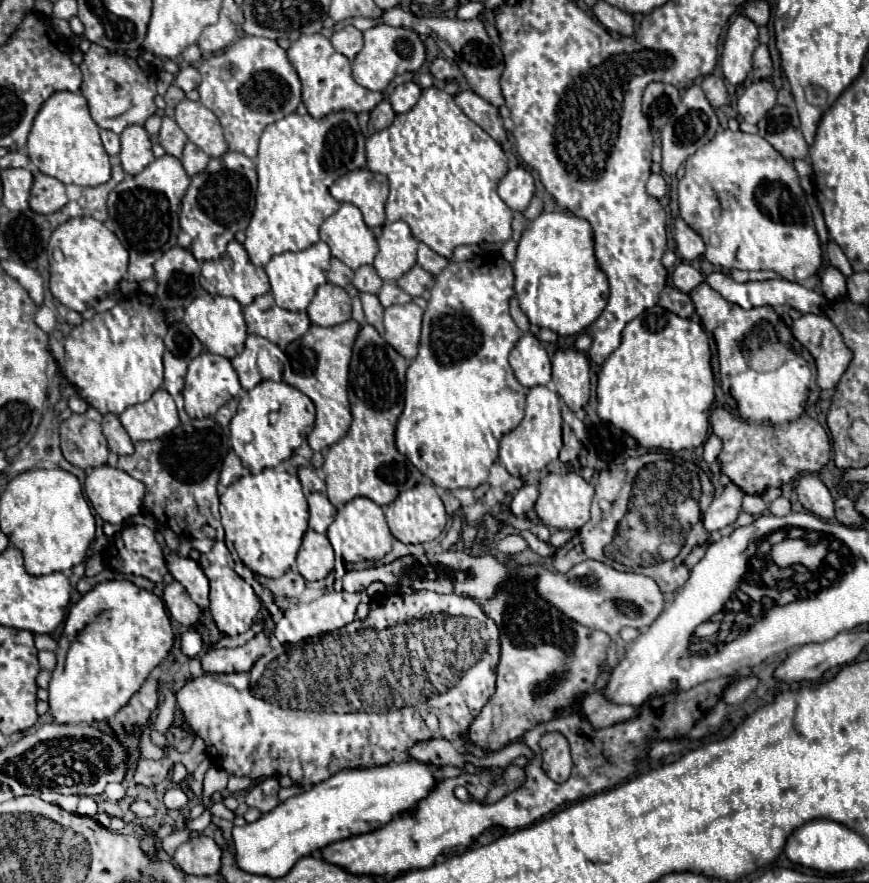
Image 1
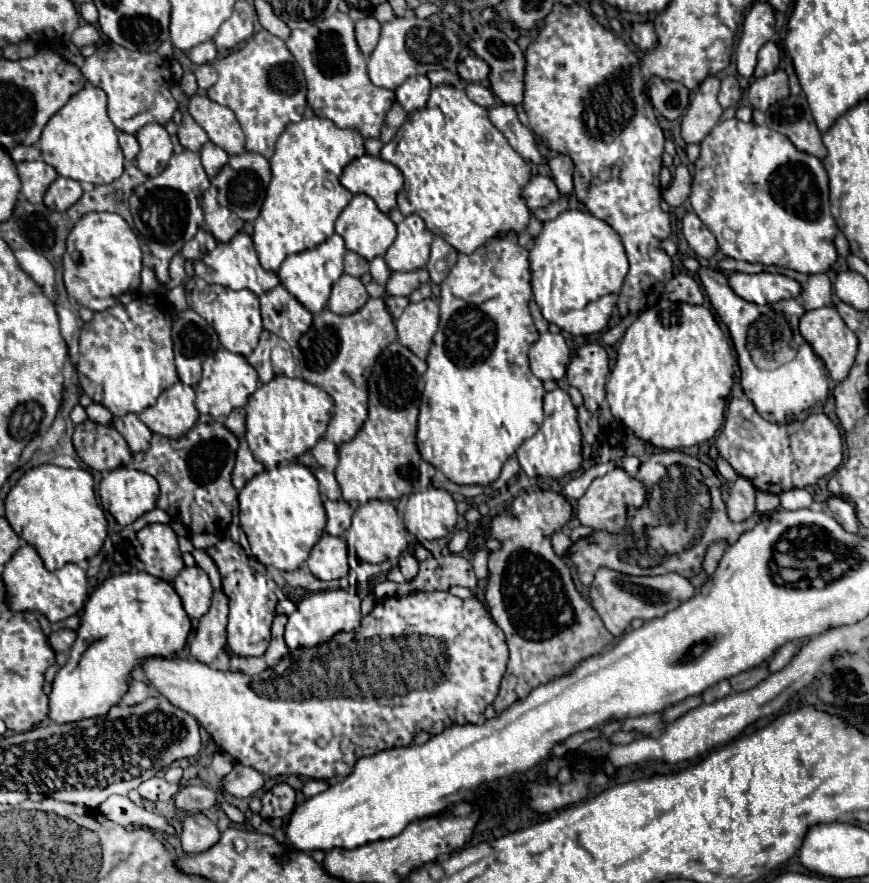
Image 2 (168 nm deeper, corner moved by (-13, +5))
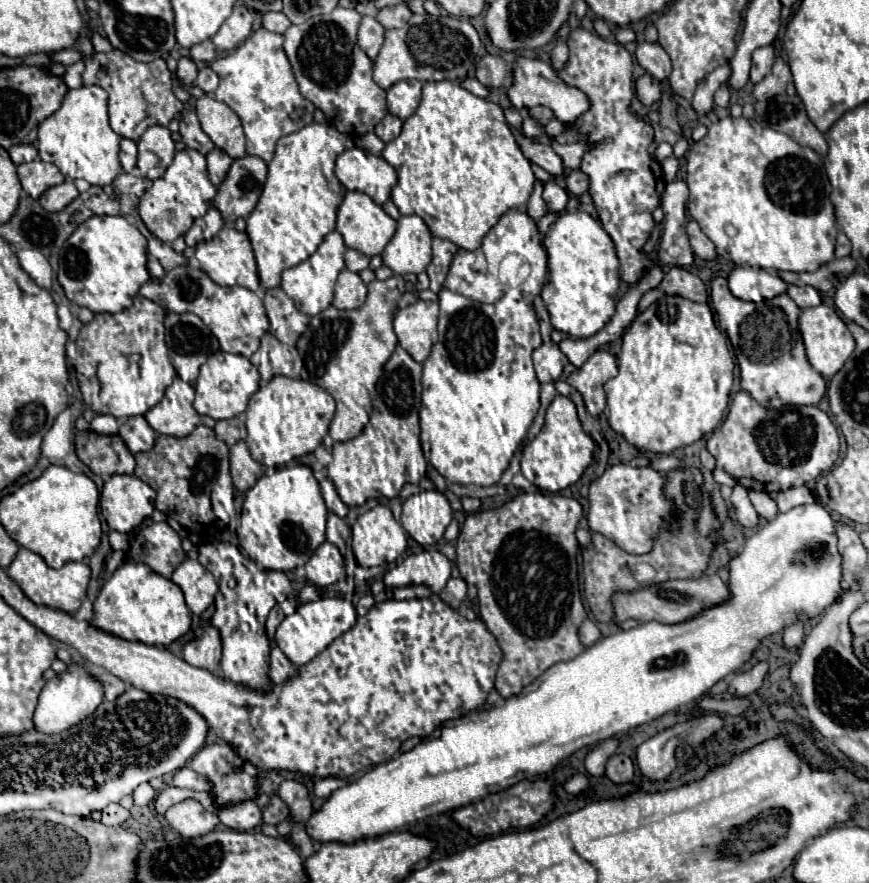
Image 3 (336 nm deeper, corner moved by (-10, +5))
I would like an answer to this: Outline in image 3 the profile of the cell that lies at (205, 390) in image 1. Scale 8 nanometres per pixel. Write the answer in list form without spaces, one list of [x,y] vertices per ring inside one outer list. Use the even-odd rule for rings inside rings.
[[[216,352],[200,368],[200,376],[196,380],[194,408],[198,414],[208,414],[214,420],[234,418],[246,410],[250,396],[258,390],[258,384],[260,384],[260,374],[256,366],[250,364],[248,358],[228,352]]]

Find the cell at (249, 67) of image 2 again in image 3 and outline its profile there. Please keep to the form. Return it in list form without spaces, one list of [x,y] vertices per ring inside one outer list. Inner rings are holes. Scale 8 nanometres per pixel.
[[[266,28],[256,30],[244,44],[240,44],[232,54],[216,58],[210,62],[210,68],[218,74],[220,84],[214,90],[214,98],[230,106],[244,128],[246,134],[246,152],[252,156],[270,162],[274,156],[274,146],[278,138],[300,130],[302,126],[312,122],[314,104],[304,100],[298,92],[298,82],[294,78],[292,66],[282,48],[282,36],[268,32]],[[300,108],[304,116],[300,120],[292,120],[290,114]]]

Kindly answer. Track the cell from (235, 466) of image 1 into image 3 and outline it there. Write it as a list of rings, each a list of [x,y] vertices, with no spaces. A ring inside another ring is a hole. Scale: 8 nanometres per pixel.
[[[244,442],[230,446],[230,470],[234,486],[240,494],[252,488],[252,484],[262,476],[262,466],[250,456],[248,446]]]

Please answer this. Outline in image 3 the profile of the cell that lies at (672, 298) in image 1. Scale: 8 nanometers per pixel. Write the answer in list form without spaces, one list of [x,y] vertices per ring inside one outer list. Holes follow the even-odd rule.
[[[670,268],[670,272],[664,274],[658,288],[668,296],[682,296],[692,302],[708,300],[706,286],[702,284],[702,280],[684,268]]]

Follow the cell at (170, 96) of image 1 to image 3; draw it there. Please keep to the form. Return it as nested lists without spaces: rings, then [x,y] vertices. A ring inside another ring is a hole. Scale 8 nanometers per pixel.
[[[180,58],[178,60],[178,70],[176,70],[176,76],[182,84],[190,86],[194,80],[196,80],[196,74],[198,74],[198,68],[196,64],[190,60],[190,58]]]

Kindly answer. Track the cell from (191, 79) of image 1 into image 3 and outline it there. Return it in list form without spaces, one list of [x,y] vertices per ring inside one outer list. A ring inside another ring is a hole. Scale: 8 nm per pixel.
[[[208,66],[206,68],[202,68],[200,72],[198,72],[198,78],[196,78],[196,82],[194,82],[198,88],[202,88],[206,94],[212,94],[214,90],[216,90],[216,86],[218,86],[218,76],[216,76],[216,72],[212,72]]]

